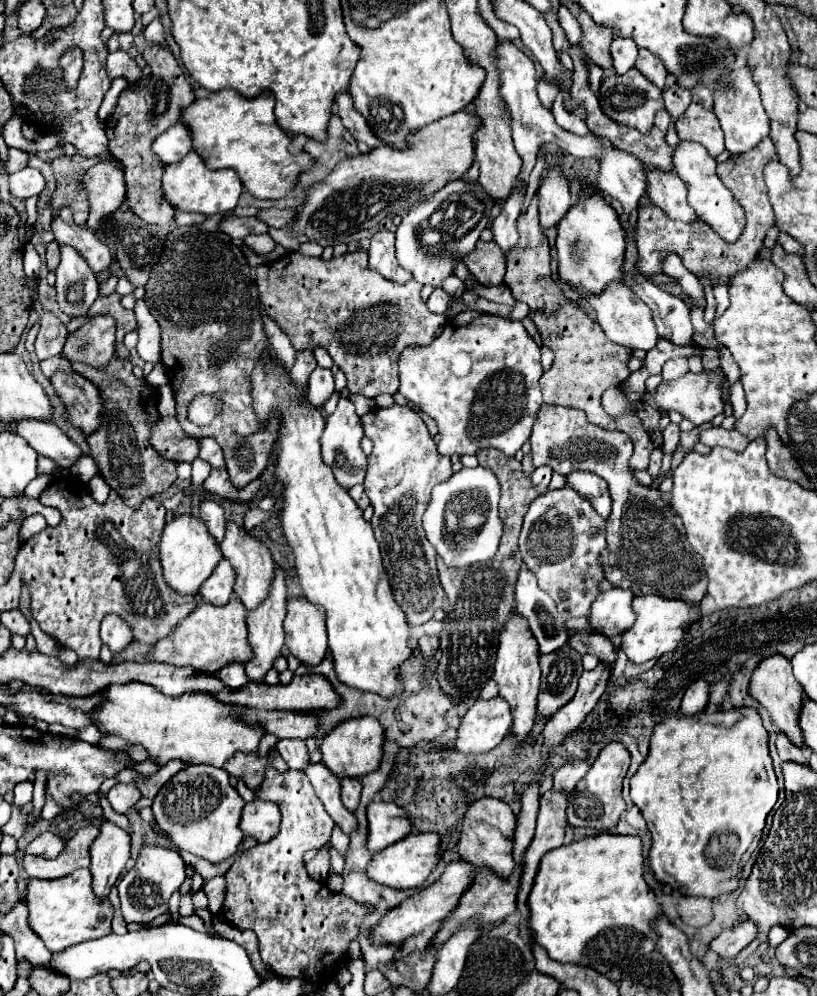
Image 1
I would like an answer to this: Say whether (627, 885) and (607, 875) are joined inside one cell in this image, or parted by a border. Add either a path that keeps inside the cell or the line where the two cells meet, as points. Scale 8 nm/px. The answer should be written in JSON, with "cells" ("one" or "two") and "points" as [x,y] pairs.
{"cells":"one","points":[[614,882]]}

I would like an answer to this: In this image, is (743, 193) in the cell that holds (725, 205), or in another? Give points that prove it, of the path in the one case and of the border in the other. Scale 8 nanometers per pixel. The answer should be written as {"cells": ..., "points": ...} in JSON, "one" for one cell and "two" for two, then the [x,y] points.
{"cells":"two","points":[[744,226],[745,215],[743,208],[739,206],[739,203],[733,198],[731,191],[718,177]]}

